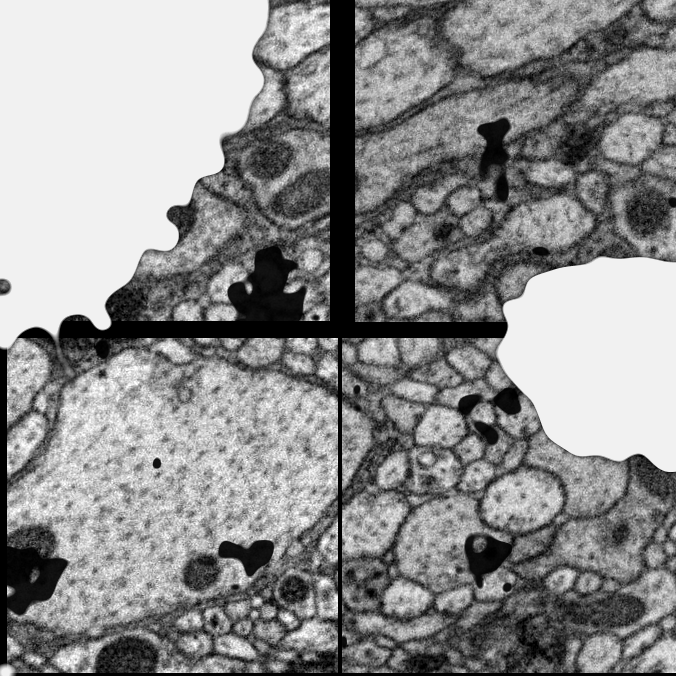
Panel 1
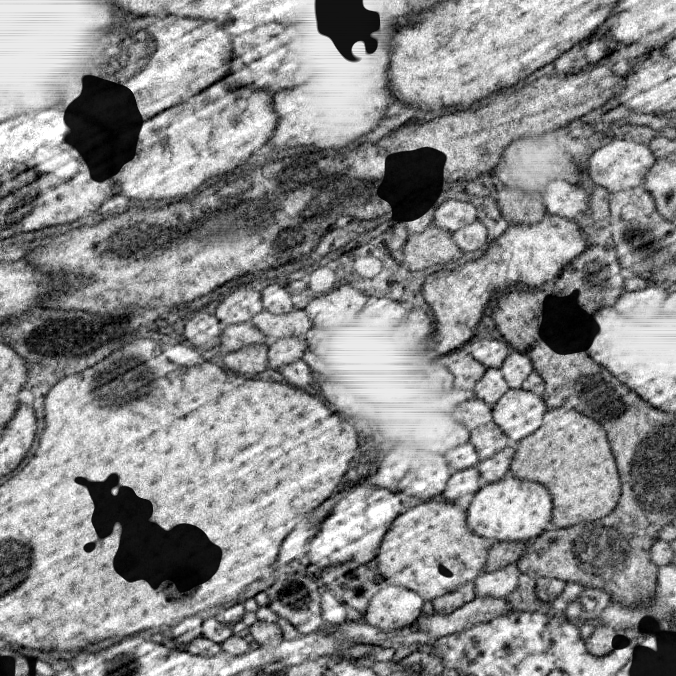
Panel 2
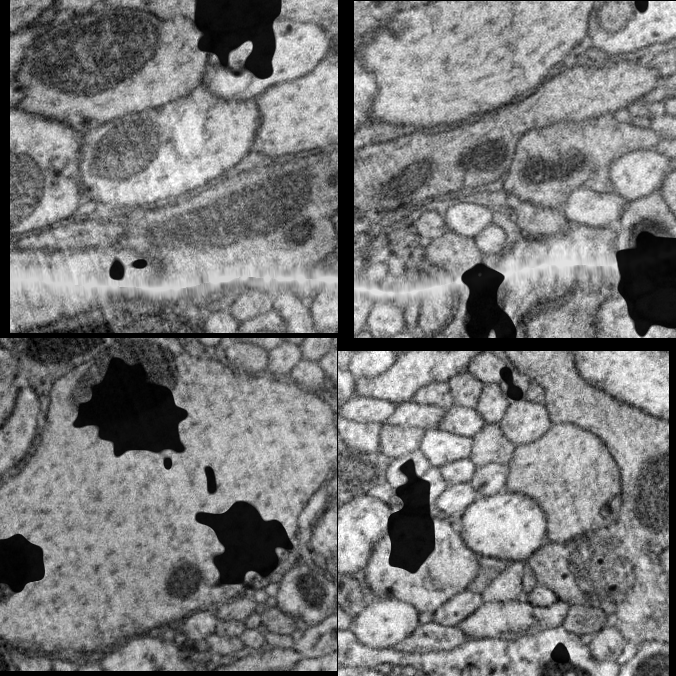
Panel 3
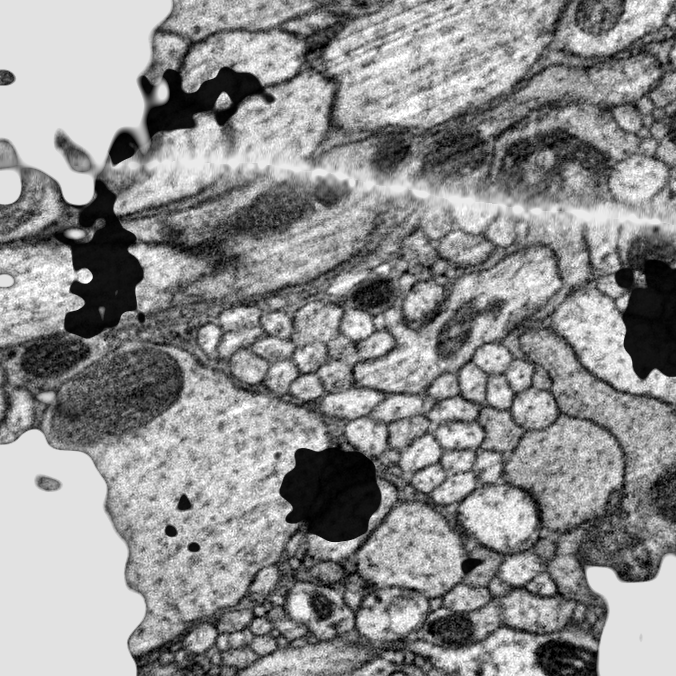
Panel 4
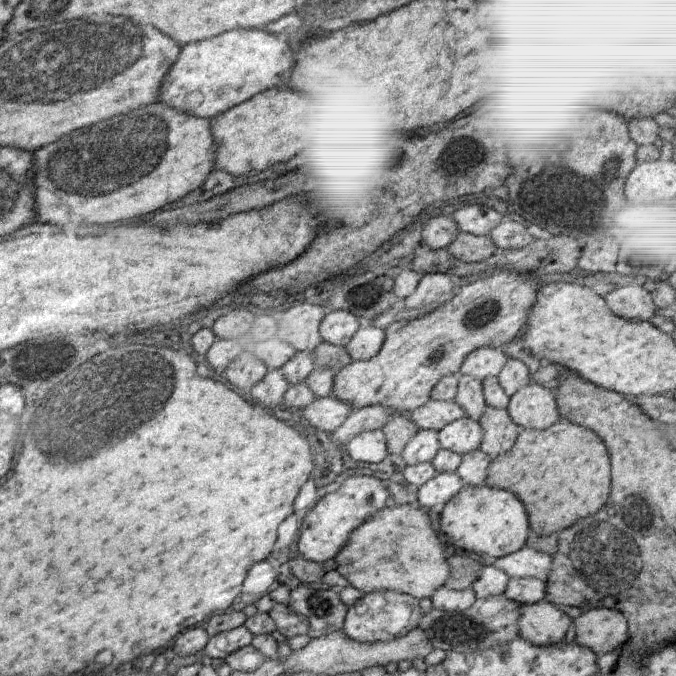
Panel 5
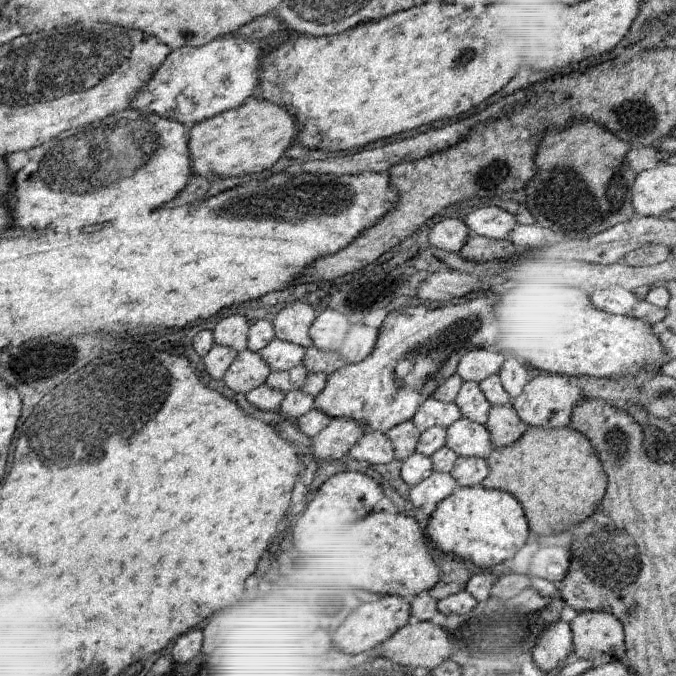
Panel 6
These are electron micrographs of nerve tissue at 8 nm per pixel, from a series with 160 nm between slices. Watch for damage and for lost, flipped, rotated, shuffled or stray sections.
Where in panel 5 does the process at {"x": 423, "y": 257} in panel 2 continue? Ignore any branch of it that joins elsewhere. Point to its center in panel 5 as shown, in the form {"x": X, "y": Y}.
{"x": 467, "y": 248}

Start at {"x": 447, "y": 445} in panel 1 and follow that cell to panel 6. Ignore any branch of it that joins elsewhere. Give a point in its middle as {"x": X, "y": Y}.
{"x": 465, "y": 438}

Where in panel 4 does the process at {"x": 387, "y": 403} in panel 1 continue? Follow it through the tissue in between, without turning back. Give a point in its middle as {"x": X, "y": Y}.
{"x": 401, "y": 433}

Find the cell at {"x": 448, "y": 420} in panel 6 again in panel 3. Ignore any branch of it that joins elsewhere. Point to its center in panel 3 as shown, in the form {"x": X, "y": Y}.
{"x": 465, "y": 422}

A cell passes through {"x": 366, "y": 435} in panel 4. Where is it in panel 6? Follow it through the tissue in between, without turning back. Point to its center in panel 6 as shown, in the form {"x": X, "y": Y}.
{"x": 375, "y": 449}

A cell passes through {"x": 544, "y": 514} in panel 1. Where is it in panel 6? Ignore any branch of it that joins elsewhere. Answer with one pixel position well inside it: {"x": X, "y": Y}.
{"x": 485, "y": 527}

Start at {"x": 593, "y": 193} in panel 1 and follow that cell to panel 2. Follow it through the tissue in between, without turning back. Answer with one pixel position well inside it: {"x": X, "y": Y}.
{"x": 662, "y": 464}

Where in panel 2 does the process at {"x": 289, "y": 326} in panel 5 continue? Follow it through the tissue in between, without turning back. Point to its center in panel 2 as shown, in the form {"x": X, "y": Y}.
{"x": 338, "y": 308}

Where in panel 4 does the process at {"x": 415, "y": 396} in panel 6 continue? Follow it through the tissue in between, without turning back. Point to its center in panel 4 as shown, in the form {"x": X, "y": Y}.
{"x": 484, "y": 307}

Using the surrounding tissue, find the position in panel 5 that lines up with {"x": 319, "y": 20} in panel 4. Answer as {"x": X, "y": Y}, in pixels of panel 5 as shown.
{"x": 326, "y": 20}

